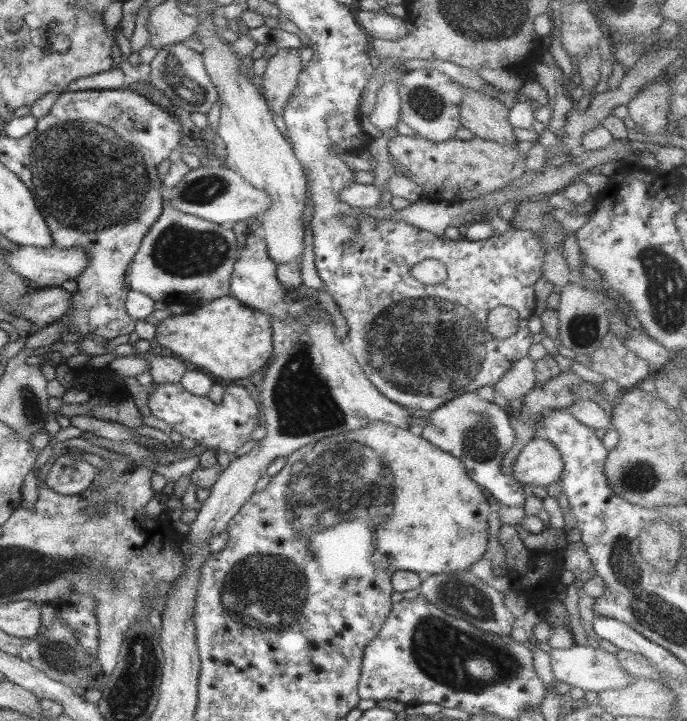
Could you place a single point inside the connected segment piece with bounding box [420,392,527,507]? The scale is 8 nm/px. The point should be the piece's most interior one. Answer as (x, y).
(479, 433)

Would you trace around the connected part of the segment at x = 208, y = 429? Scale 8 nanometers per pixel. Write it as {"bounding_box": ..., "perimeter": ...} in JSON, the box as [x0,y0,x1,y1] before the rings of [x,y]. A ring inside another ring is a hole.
{"bounding_box":[148,381,262,457],"perimeter":[[[181,381],[156,386],[156,392],[149,394],[148,406],[156,418],[170,424],[172,431],[184,438],[192,438],[198,446],[206,446],[214,452],[227,452],[233,457],[242,448],[252,432],[262,424],[261,410],[256,400],[242,386],[228,386],[220,404],[215,404],[207,396],[194,396],[181,386]]]}

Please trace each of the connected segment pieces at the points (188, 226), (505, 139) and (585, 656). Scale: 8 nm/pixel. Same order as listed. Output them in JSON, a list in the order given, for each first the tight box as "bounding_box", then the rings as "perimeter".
[{"bounding_box":[127,196,242,306],"perimeter":[[[166,196],[162,200],[162,209],[130,264],[127,274],[130,288],[166,305],[196,306],[202,300],[206,303],[233,296],[231,276],[242,251],[234,230],[230,226],[181,213]]]},{"bounding_box":[460,87,517,144],"perimeter":[[[463,87],[463,101],[460,106],[460,123],[464,128],[483,140],[504,144],[517,144],[514,128],[509,122],[509,110],[502,101],[487,97],[479,91]]]},{"bounding_box":[549,644,637,692],"perimeter":[[[576,644],[570,648],[552,649],[549,657],[551,658],[552,673],[558,681],[568,683],[572,687],[577,686],[584,691],[602,692],[603,690],[626,688],[634,678],[637,678],[622,668],[614,654],[610,654],[602,648],[596,649]]]}]

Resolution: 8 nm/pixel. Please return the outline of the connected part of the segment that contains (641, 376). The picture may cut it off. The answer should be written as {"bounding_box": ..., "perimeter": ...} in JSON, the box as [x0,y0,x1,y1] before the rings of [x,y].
{"bounding_box":[589,332,655,388],"perimeter":[[[612,332],[604,337],[600,350],[589,357],[591,370],[606,380],[615,380],[621,388],[640,383],[655,373],[645,360],[634,354]]]}

